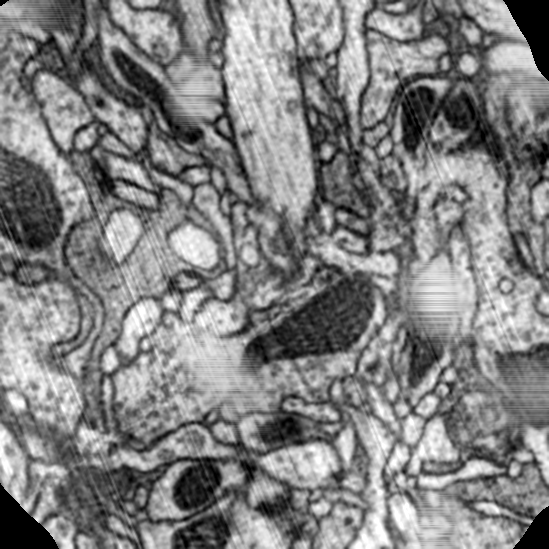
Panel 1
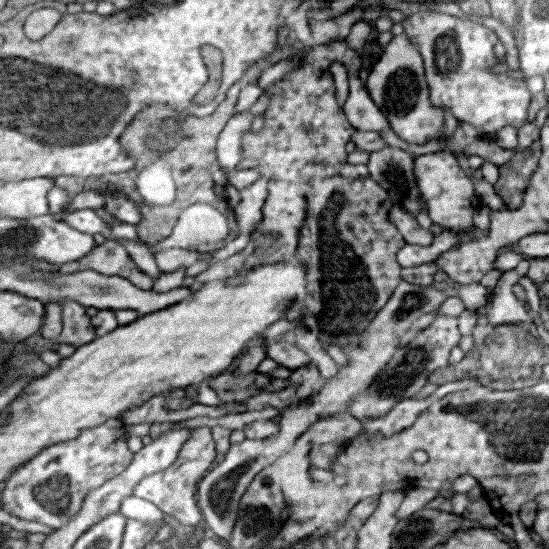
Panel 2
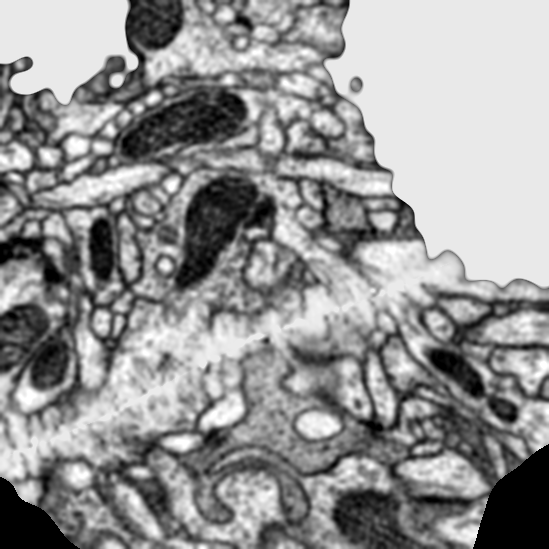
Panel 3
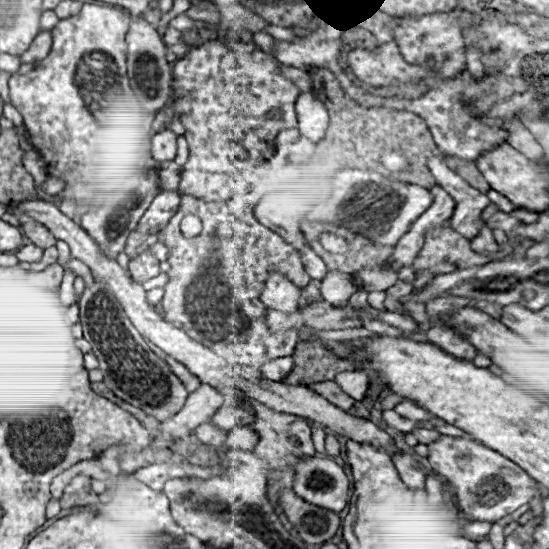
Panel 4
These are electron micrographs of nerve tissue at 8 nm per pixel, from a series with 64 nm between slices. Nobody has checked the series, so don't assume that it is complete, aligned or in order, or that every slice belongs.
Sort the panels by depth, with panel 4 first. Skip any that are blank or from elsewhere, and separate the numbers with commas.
4, 3, 1, 2

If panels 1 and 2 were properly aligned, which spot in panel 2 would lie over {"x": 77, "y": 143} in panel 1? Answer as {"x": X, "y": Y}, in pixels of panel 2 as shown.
{"x": 53, "y": 191}

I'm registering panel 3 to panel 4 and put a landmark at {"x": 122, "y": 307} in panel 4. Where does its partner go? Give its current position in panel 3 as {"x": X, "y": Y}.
{"x": 151, "y": 162}

